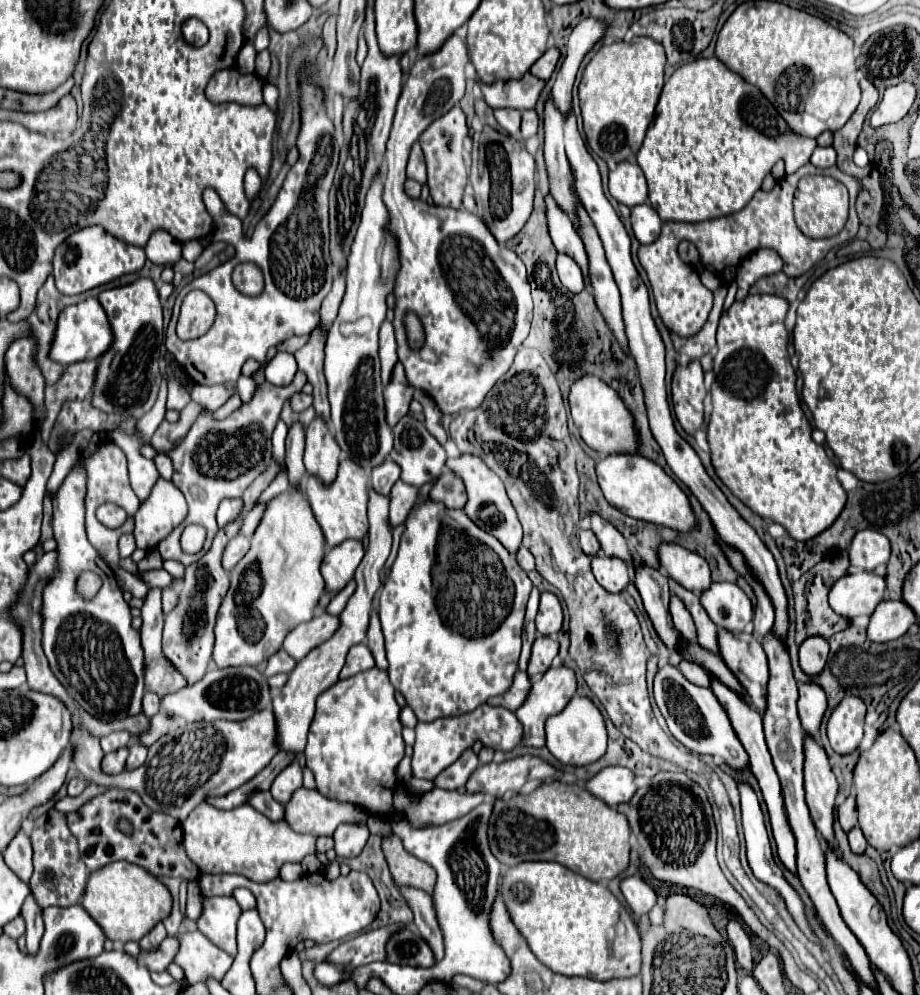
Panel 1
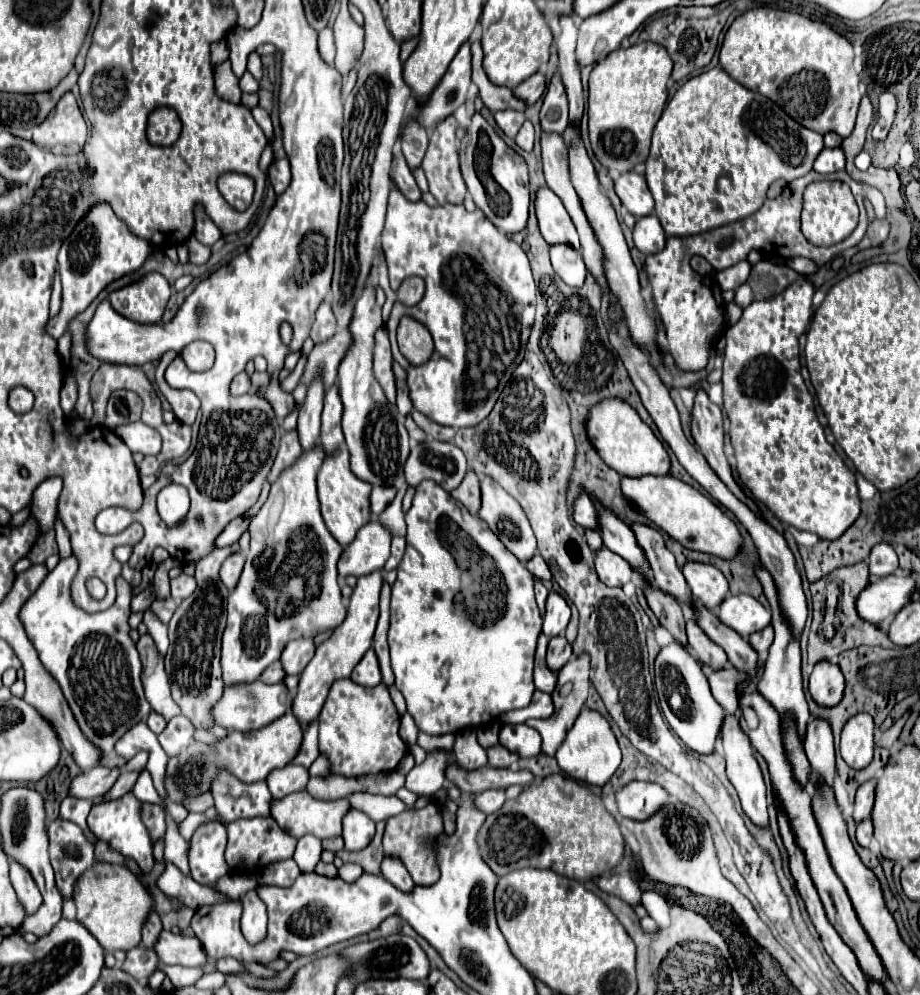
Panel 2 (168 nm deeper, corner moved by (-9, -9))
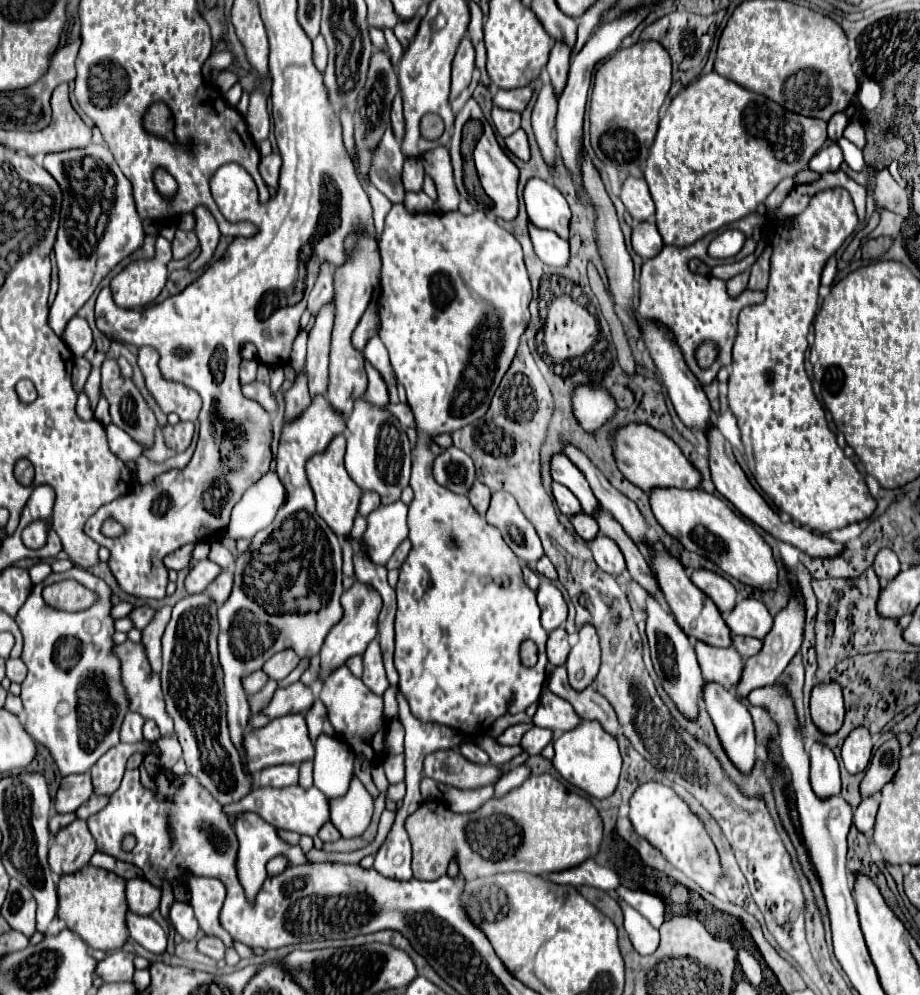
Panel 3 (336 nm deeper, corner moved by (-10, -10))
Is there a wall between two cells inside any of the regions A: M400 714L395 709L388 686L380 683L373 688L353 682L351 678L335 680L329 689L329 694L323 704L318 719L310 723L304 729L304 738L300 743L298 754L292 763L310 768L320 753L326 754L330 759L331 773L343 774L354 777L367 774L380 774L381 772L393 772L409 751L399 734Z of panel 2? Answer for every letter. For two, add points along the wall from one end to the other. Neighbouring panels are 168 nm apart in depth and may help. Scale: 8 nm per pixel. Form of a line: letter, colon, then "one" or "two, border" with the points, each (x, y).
A: two, border (317, 720), (317, 742), (320, 752)

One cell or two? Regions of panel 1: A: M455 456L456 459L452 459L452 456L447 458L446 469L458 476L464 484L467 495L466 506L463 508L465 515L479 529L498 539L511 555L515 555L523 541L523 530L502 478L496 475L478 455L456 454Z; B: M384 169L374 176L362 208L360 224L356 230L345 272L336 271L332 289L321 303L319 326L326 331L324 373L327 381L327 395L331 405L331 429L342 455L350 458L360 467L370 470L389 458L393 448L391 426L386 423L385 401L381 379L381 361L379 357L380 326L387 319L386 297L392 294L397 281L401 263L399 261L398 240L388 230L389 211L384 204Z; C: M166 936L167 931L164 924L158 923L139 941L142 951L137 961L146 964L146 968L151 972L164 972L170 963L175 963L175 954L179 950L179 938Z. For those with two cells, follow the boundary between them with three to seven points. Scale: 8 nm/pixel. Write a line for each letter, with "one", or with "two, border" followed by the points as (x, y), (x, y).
A: one
B: two, border (345, 272), (344, 294), (341, 298), (337, 314), (328, 331)
C: two, border (166, 937), (156, 949), (150, 952), (142, 950)

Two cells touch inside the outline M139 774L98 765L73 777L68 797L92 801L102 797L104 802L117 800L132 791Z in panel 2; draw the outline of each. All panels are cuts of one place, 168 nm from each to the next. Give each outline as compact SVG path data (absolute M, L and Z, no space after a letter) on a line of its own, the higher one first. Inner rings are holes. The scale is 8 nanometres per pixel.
M103 765L82 771L71 780L68 797L92 801L94 798L102 797L114 786L119 774L121 771L117 768L110 769Z
M127 769L122 770L119 777L116 778L114 786L111 786L111 789L103 794L102 801L117 800L117 798L122 798L122 796L128 794L135 786L139 774L140 772L128 772Z

